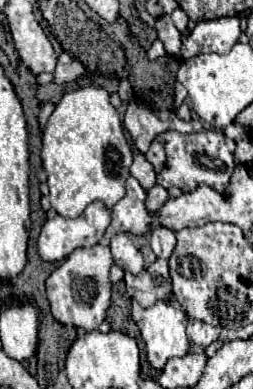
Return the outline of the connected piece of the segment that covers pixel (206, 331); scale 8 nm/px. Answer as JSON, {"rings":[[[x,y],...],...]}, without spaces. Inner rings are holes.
{"rings":[[[189,320],[189,324],[187,324],[189,340],[199,346],[209,346],[211,342],[215,342],[219,338],[219,334],[221,334],[219,326],[211,326],[211,324],[205,324],[199,320]]]}

